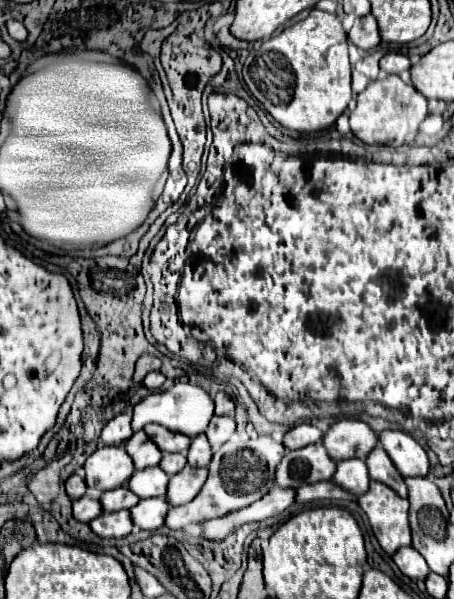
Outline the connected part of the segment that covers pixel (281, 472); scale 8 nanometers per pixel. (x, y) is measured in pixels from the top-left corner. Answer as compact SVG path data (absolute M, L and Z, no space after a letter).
M322 443L288 451L276 469L276 485L298 489L300 485L330 481L336 473L336 461L328 457Z

